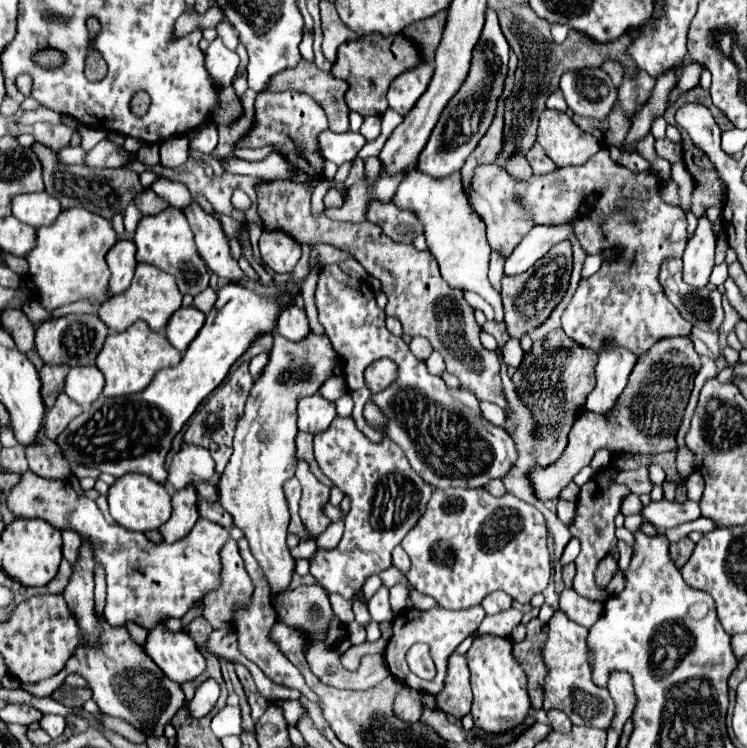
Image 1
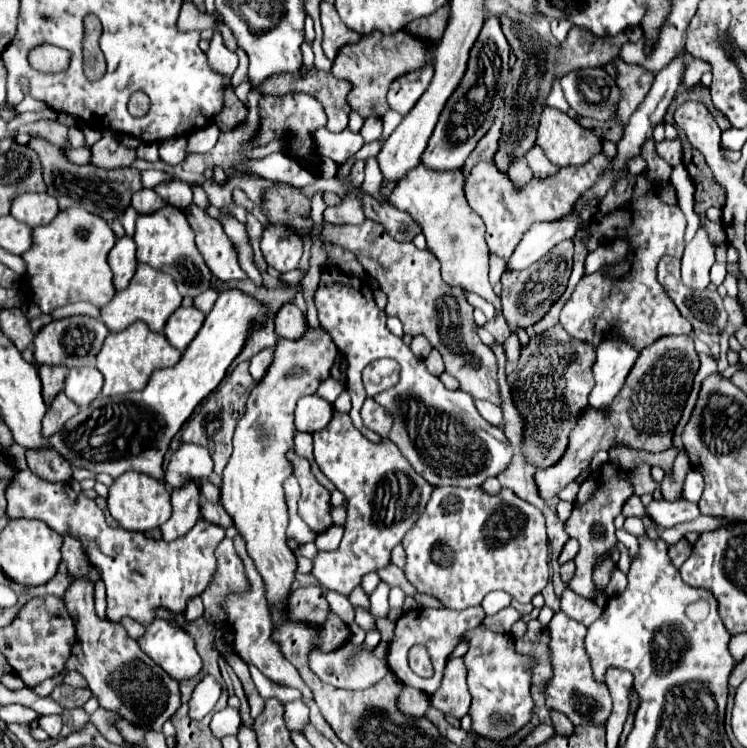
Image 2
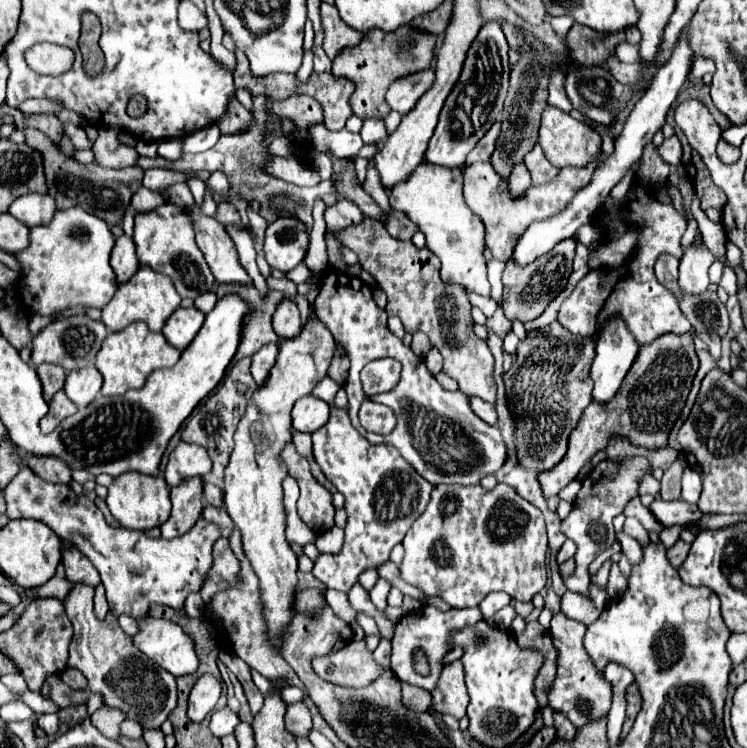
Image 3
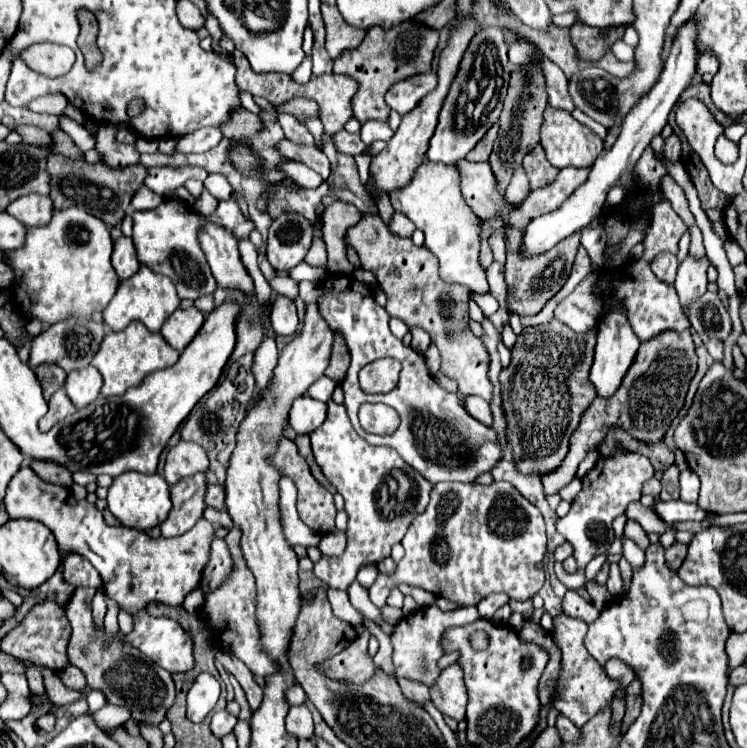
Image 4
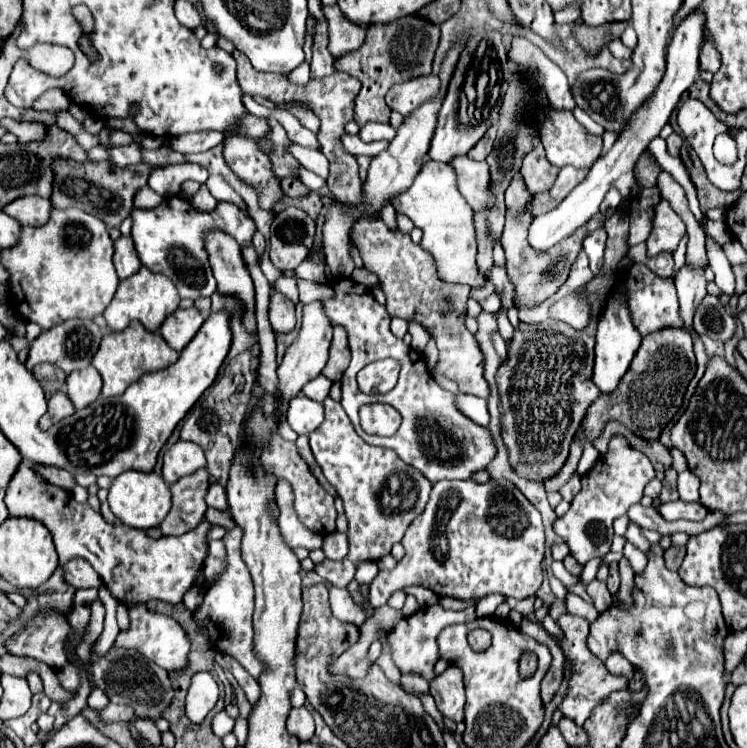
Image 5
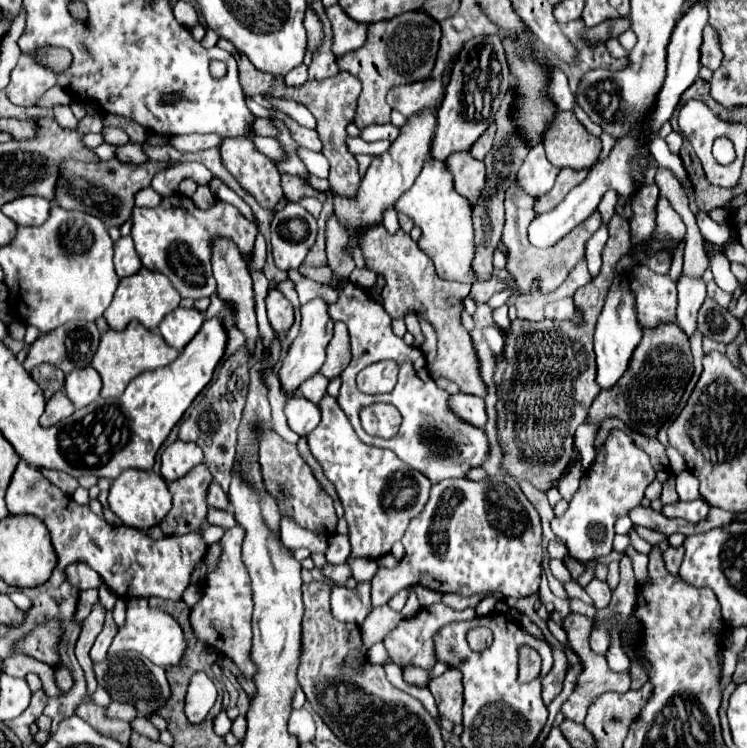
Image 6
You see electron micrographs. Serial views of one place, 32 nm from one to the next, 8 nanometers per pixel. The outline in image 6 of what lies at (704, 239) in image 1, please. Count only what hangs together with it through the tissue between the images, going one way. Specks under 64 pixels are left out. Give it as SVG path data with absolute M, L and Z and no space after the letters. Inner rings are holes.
M682 272L676 282L676 288L678 288L678 310L676 310L678 326L688 336L692 336L696 326L696 314L706 298L706 282L702 278L690 278Z

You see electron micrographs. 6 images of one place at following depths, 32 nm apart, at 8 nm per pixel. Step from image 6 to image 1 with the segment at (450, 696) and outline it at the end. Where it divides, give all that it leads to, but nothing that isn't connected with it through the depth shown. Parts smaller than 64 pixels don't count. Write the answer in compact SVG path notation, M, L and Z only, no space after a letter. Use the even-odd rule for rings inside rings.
M452 654L448 662L448 680L444 690L436 696L438 708L450 716L464 718L472 706L472 688L470 688L470 668L466 654Z

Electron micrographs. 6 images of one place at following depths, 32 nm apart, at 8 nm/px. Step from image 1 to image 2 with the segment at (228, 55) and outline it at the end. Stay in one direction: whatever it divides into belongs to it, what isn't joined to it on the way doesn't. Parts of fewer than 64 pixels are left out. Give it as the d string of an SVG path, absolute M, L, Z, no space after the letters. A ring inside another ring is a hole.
M214 28L214 38L212 38L212 42L210 42L210 48L208 48L206 56L208 56L210 68L212 68L216 74L224 76L224 78L230 78L230 76L234 74L236 66L238 66L238 56L236 56L236 52L230 52L230 50L222 44L222 36L220 36L220 32L218 32L216 28Z

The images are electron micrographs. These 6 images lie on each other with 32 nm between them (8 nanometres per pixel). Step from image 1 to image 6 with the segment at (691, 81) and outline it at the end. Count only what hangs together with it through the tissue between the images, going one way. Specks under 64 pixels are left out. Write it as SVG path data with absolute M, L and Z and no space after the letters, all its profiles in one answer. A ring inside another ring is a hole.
M706 26L702 52L700 52L700 64L714 72L714 70L718 70L720 62L722 62L722 56L720 56L720 44L716 44L716 32L712 32L712 28Z

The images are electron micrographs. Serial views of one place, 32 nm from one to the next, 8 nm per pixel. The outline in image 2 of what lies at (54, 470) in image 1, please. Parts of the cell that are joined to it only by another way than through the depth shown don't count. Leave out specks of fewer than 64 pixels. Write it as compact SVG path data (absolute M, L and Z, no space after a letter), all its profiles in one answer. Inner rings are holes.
M26 450L26 460L28 460L28 468L50 482L68 482L72 478L72 470L70 464L66 460L62 460L62 456L58 456L58 452L54 450Z

